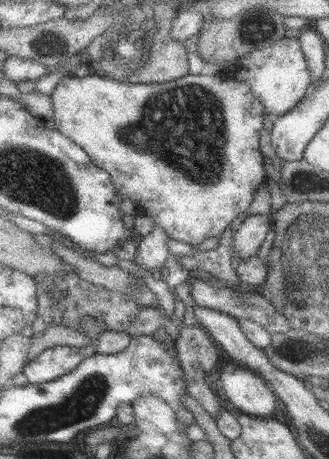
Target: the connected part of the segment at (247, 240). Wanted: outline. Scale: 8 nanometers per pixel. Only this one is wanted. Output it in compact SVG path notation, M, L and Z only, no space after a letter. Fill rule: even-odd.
M272 212L251 214L246 217L234 233L234 248L237 252L237 260L257 255L273 224Z

